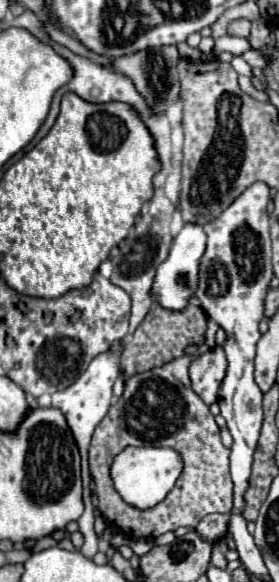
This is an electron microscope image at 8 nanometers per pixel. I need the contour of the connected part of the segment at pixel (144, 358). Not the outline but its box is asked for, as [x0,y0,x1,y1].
[120,303,206,379]

